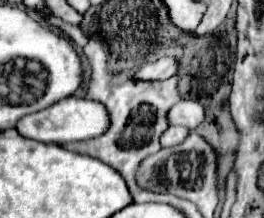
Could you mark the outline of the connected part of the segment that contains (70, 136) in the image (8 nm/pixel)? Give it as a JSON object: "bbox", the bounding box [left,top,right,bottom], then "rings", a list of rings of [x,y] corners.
{"bbox":[16,97,110,145],"rings":[[[80,97],[62,99],[62,101],[54,103],[52,107],[46,107],[38,113],[22,117],[22,121],[18,121],[18,125],[16,125],[16,129],[22,137],[42,141],[42,143],[56,143],[56,145],[94,139],[94,137],[106,133],[108,127],[110,127],[110,113],[106,111],[106,107],[102,107],[102,103],[98,103],[98,101],[80,99]]]}

